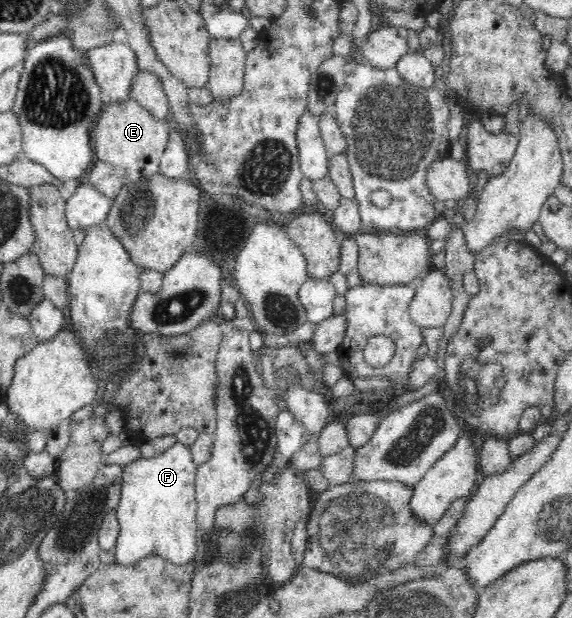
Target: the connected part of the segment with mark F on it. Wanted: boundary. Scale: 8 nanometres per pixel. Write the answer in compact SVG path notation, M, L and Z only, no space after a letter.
M178 441L154 458L138 458L122 466L116 508L119 531L112 550L120 564L132 565L150 555L162 556L179 565L195 561L200 545L196 471L189 447Z

